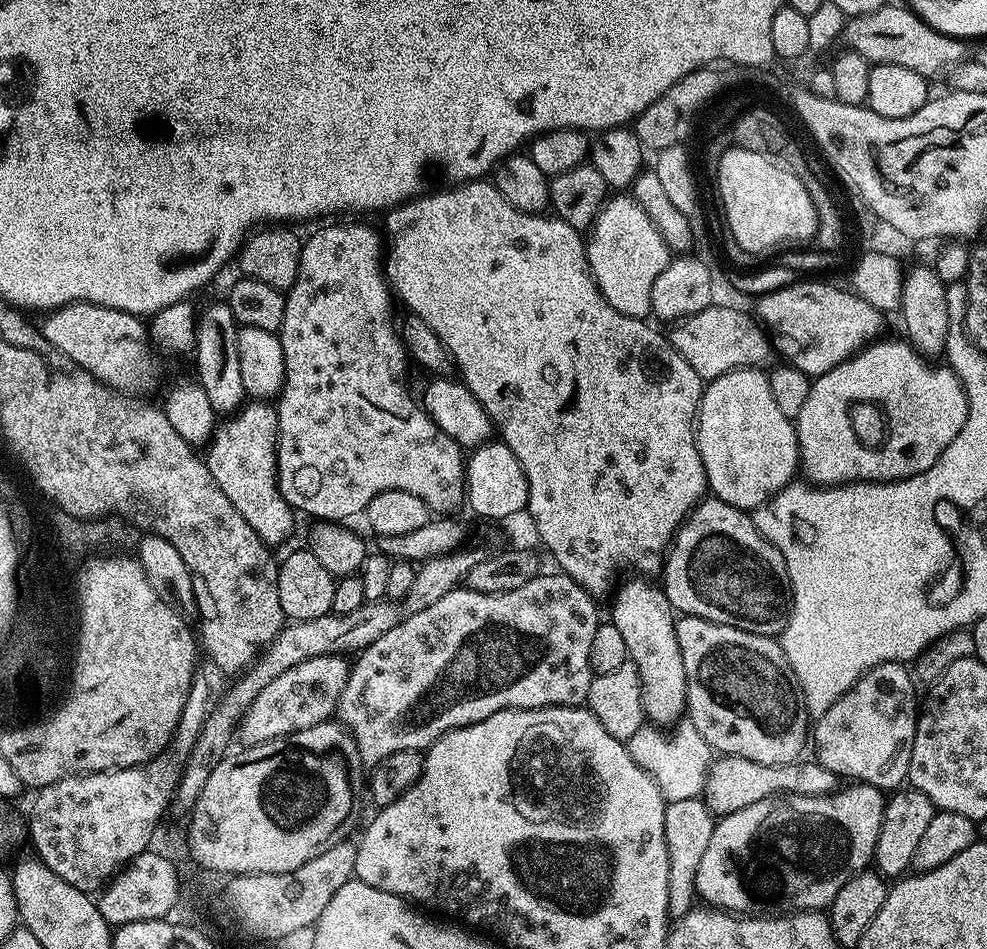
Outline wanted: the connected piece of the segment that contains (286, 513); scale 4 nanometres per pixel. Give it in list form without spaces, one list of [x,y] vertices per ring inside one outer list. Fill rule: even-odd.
[[[252,400],[221,419],[206,448],[206,463],[218,490],[230,498],[234,510],[250,522],[250,530],[269,546],[277,546],[292,532],[294,509],[282,498],[276,481],[277,405]],[[208,452],[208,456],[207,456]]]

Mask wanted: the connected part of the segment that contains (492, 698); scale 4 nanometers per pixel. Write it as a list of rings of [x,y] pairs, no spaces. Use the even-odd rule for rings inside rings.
[[[563,574],[535,576],[526,586],[518,586],[518,590],[506,590],[498,594],[482,594],[474,589],[461,586],[450,594],[444,594],[434,602],[434,606],[426,606],[426,610],[405,615],[398,626],[394,626],[382,638],[378,638],[368,648],[363,649],[355,657],[351,665],[348,681],[342,690],[342,698],[338,709],[339,723],[352,733],[356,741],[358,760],[367,766],[382,763],[390,754],[398,750],[427,750],[439,736],[445,736],[453,728],[465,728],[468,724],[482,722],[490,718],[490,714],[498,714],[507,708],[575,708],[583,705],[588,699],[590,682],[593,678],[592,663],[590,662],[590,646],[594,646],[594,634],[602,622],[602,616],[596,609],[597,597],[591,596],[574,578]]]

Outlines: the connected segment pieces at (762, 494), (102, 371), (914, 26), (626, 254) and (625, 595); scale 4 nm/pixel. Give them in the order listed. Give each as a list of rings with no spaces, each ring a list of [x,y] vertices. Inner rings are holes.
[[[759,367],[754,368],[736,368],[732,372],[727,372],[719,376],[717,380],[707,381],[700,397],[700,411],[696,417],[696,445],[698,454],[702,458],[702,466],[706,470],[708,479],[707,491],[713,497],[722,502],[726,502],[735,508],[751,510],[762,506],[771,496],[778,494],[787,484],[793,483],[797,479],[798,469],[800,467],[800,447],[796,437],[796,425],[782,410],[778,410],[778,405],[774,402],[774,394],[770,394],[770,382],[768,381],[768,372],[761,370]]]
[[[65,304],[43,317],[39,331],[44,341],[54,346],[66,358],[78,362],[96,380],[125,394],[140,390],[140,368],[150,358],[150,344],[146,339],[146,324],[141,317],[97,304]]]
[[[885,2],[881,8],[870,14],[858,14],[845,23],[842,33],[842,44],[849,52],[862,54],[868,63],[893,64],[906,66],[925,78],[951,73],[970,56],[963,39],[947,36],[937,28],[931,28],[921,16],[916,15],[911,7],[903,8],[900,4]]]
[[[630,194],[609,195],[587,233],[586,247],[588,269],[606,302],[627,316],[647,317],[652,311],[650,290],[658,274],[666,270],[670,249],[640,203]]]
[[[648,578],[636,579],[640,580],[628,580],[615,589],[611,597],[610,623],[618,626],[618,631],[626,641],[628,659],[638,670],[645,717],[653,725],[672,726],[685,715],[688,706],[686,666],[682,666],[682,650],[678,650],[676,633],[678,616],[663,587],[656,585],[655,588]]]

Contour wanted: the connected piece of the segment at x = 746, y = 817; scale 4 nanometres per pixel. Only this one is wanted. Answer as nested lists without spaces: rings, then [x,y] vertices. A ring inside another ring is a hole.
[[[852,782],[837,787],[829,796],[779,792],[776,796],[750,802],[750,806],[742,806],[742,810],[734,810],[728,816],[721,816],[716,820],[710,842],[706,845],[706,854],[702,854],[702,862],[698,866],[697,897],[709,909],[753,918],[827,909],[834,902],[838,890],[842,890],[852,876],[857,876],[873,863],[885,803],[886,796],[881,789]]]

